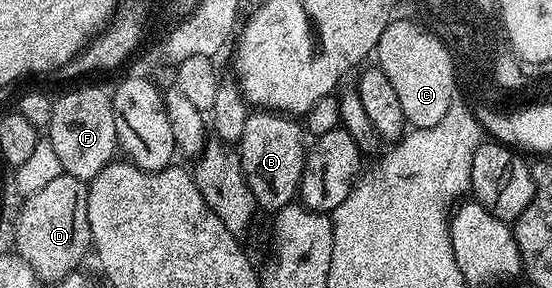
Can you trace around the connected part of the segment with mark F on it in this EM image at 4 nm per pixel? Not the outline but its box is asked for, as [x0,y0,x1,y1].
[45,86,119,183]

